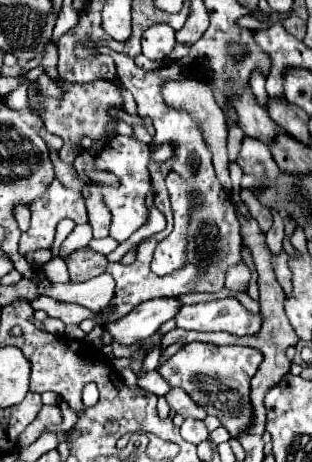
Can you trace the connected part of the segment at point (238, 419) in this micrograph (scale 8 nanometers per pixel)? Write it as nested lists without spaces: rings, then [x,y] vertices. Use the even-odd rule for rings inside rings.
[[[187,343],[173,357],[169,357],[163,365],[159,365],[161,377],[171,387],[181,387],[189,397],[221,421],[221,427],[229,431],[233,439],[241,439],[241,435],[253,423],[253,405],[249,399],[249,383],[257,373],[259,363],[263,361],[263,353],[253,347],[239,345],[213,345],[213,343]]]

